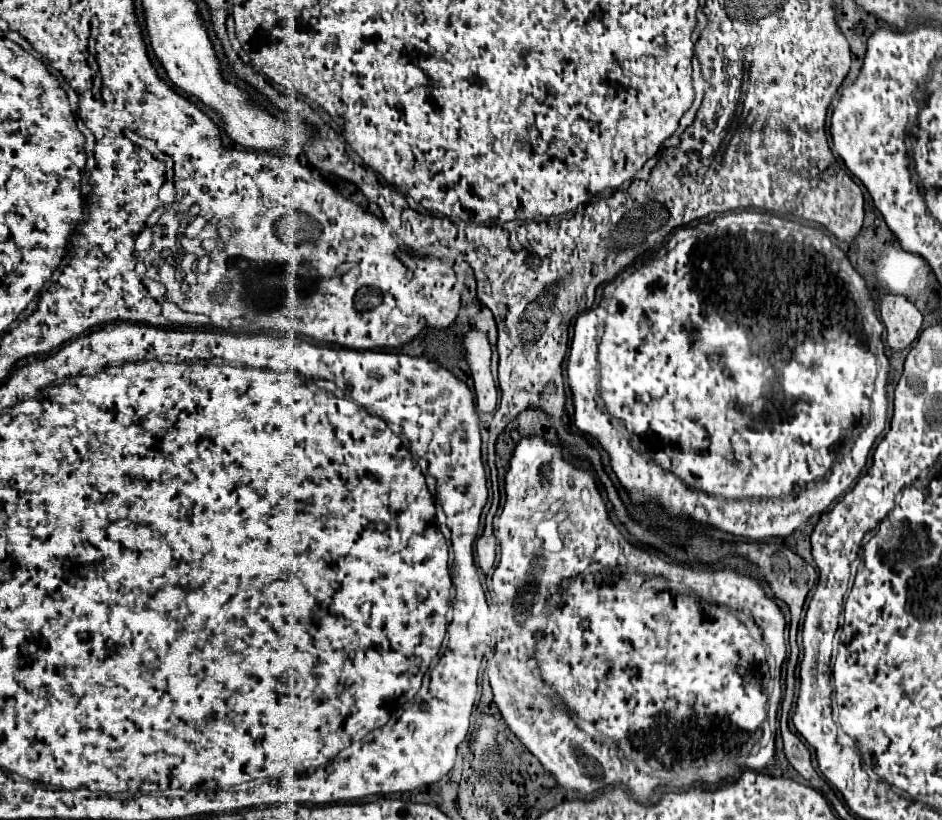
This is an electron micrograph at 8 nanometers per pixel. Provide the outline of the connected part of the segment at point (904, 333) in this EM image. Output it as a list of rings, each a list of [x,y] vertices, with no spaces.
[[[881,296],[881,320],[887,328],[887,344],[891,350],[907,348],[921,330],[923,316],[905,296]]]

